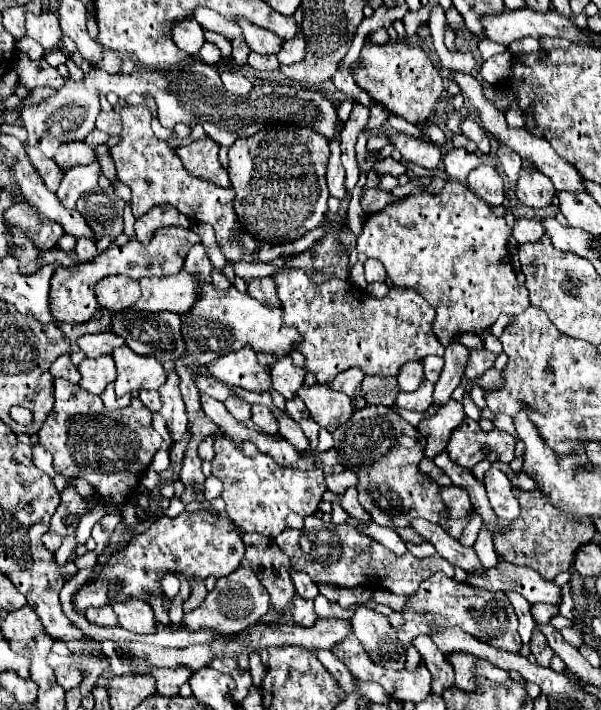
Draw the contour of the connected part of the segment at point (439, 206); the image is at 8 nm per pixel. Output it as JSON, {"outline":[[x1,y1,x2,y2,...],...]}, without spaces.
{"outline":[[446,181,446,185,442,187,440,193,430,193,428,189,414,189,408,197,402,197,396,203,386,205,382,211,368,215,366,221,364,221,364,229,362,229,360,237,358,237,356,251,382,261,382,265,386,267,386,273,388,273,388,277,390,277,390,281,392,281,394,287,412,289,418,295,422,295,424,301,428,301,428,305,436,311,434,333,436,333,436,337,440,339,442,345,448,345,448,341,452,341,452,337,456,333,470,331,470,333,476,333,476,335,484,335,490,329,490,325,498,319,498,315,502,315,502,313,506,313,506,315,520,315,520,311,524,311,530,305,530,301,528,301,528,289,518,283,516,271,514,271,514,267,510,263,510,251,508,251,508,237,510,235,512,235,512,229,506,225,506,221,502,217,496,217,492,213,490,205,486,205,482,199,478,199,464,183,460,183,460,181]]}

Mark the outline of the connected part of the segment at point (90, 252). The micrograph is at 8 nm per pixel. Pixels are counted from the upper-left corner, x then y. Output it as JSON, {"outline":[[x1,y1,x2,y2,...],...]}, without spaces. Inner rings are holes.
{"outline":[[78,237,76,239,76,257,80,259,80,263,84,261,90,261,96,257,96,241,94,239,84,239,84,237]]}

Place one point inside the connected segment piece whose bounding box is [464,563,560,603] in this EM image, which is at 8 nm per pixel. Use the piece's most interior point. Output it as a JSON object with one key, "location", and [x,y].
{"location":[504,577]}

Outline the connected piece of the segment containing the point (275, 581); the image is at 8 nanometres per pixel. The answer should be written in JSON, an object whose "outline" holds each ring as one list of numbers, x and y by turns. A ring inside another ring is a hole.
{"outline":[[248,533,242,535,242,541,246,545,242,567,256,571,260,583,270,593,272,607,276,607,278,611,290,607,296,591,290,577,292,563,288,555,276,545,274,539,268,539,264,535]]}

